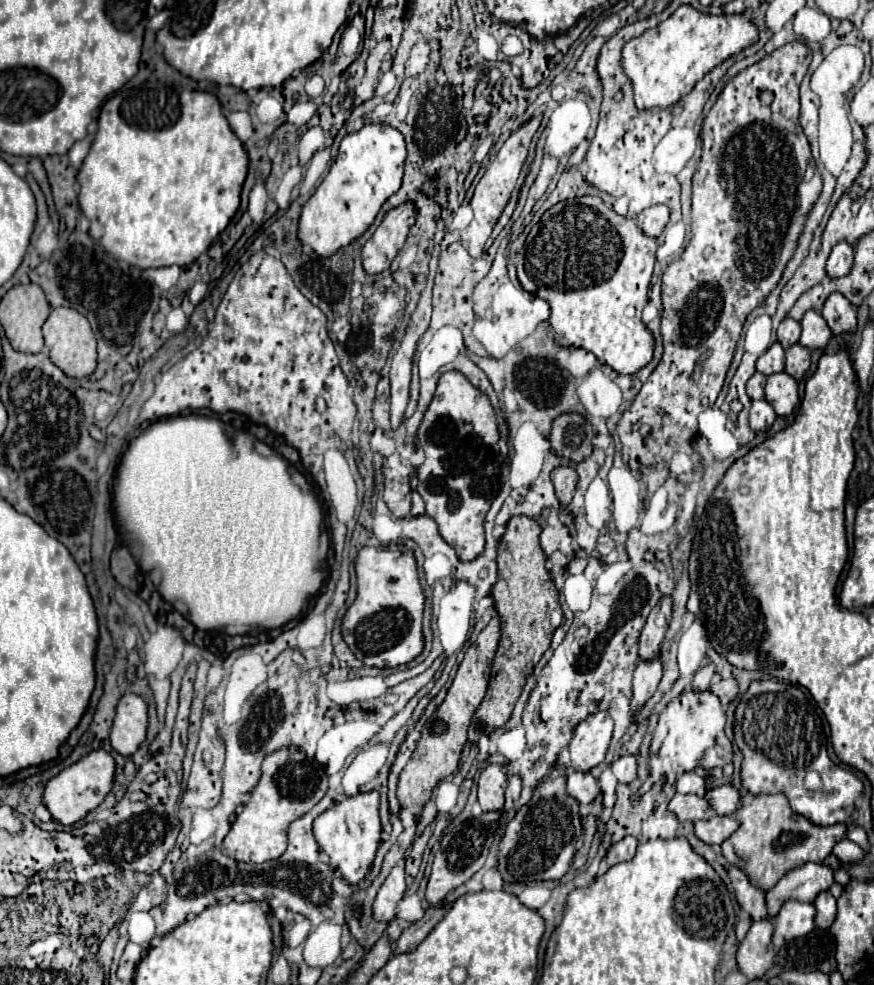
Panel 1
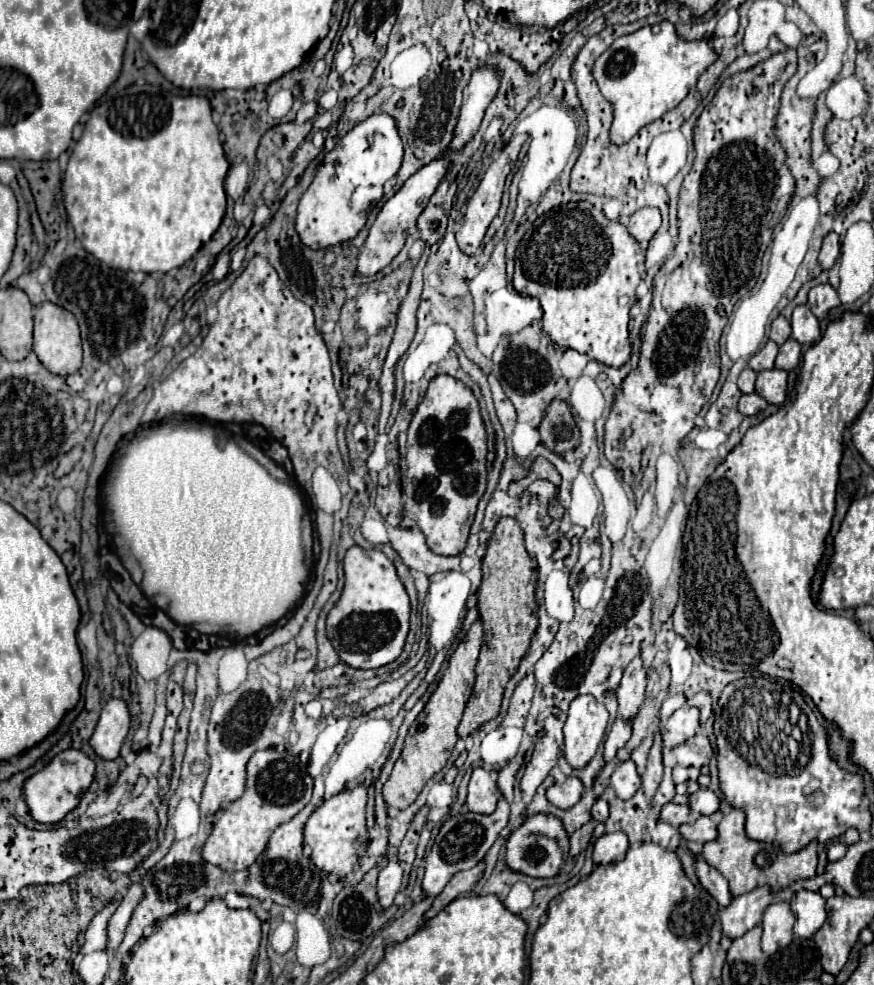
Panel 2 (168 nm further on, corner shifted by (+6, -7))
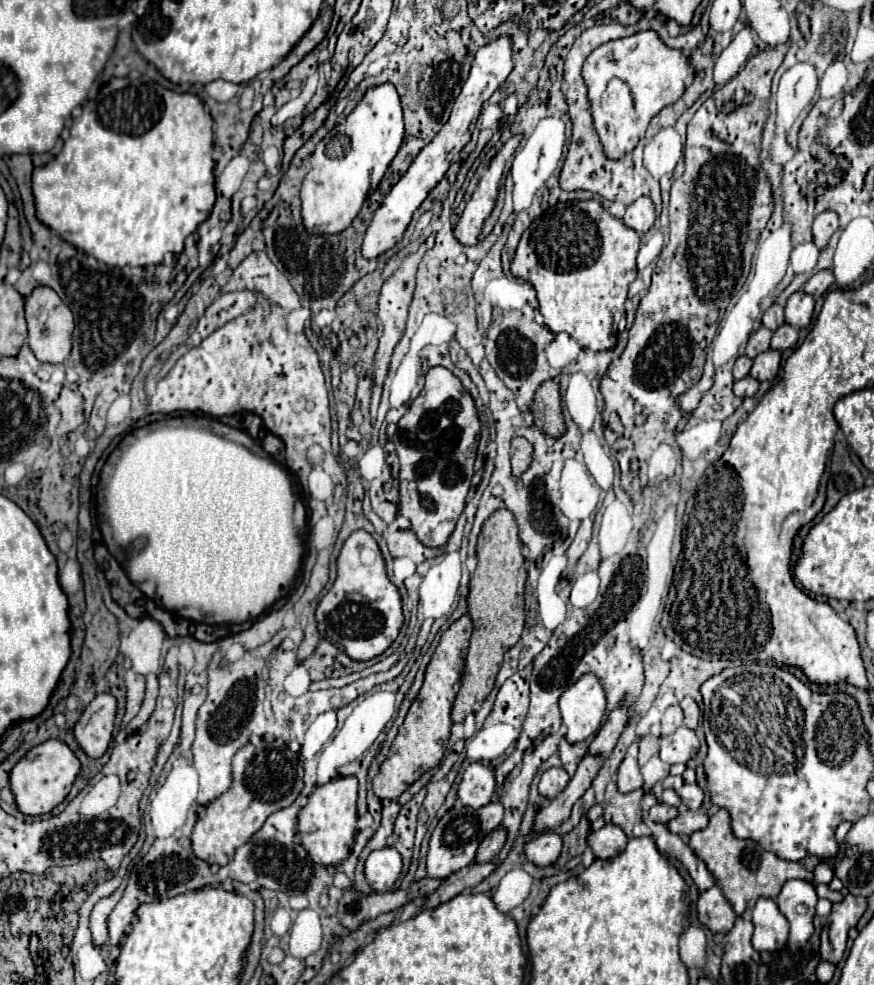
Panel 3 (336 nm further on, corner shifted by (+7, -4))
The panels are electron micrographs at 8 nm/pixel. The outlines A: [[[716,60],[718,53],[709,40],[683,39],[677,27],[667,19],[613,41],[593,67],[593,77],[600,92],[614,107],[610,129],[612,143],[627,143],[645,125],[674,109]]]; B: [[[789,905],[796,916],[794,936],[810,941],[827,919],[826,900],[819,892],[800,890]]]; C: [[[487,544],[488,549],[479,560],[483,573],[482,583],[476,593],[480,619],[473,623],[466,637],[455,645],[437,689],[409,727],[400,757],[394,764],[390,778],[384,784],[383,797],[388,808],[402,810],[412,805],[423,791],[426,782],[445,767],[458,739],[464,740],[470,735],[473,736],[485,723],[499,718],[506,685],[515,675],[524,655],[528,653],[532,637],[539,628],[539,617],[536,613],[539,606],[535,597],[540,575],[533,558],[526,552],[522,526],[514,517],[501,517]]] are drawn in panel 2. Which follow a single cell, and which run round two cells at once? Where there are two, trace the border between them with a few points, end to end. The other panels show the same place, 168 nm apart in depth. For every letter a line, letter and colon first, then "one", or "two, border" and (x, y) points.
A: one
B: one
C: two, border (480, 619), (483, 630), (483, 642), (475, 664), (473, 688), (456, 727), (459, 737)

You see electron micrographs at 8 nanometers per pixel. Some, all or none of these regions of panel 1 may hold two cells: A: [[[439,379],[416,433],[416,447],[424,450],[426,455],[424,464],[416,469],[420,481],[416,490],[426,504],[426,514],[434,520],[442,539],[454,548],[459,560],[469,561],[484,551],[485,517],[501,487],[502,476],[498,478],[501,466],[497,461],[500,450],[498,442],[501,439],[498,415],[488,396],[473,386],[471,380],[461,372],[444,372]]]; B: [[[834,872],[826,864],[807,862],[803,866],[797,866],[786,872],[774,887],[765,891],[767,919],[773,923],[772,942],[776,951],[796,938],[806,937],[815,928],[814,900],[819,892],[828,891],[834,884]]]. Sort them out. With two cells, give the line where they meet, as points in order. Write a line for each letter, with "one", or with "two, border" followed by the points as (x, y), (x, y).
A: one
B: two, border (812, 903), (798, 899), (788, 899), (779, 908), (773, 921)

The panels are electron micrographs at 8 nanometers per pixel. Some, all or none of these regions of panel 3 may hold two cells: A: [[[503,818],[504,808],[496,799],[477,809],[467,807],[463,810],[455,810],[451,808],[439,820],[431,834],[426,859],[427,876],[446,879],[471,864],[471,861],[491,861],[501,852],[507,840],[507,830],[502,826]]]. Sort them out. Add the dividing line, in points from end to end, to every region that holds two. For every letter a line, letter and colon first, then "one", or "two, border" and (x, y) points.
A: two, border (501, 825), (499, 824), (492, 829), (482, 839), (473, 858), (474, 860)

